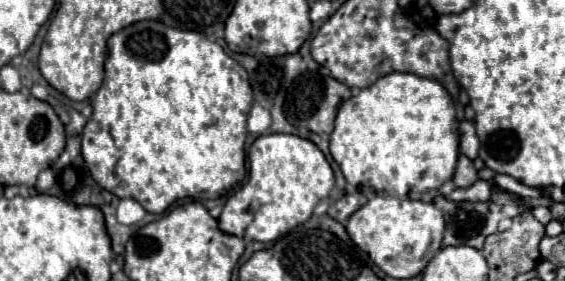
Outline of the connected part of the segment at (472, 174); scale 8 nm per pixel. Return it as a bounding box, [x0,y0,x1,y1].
[453,154,479,188]

